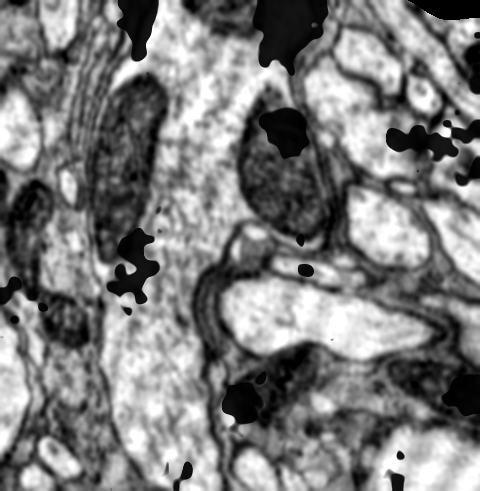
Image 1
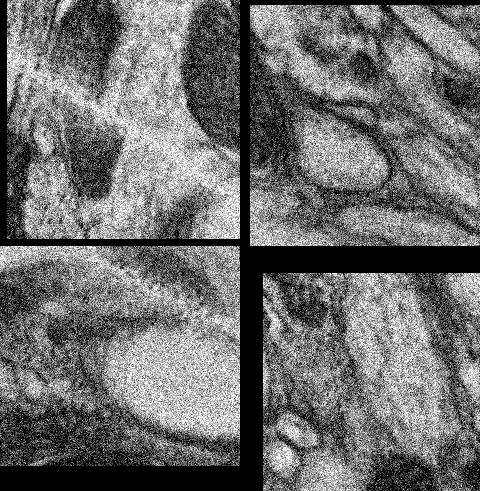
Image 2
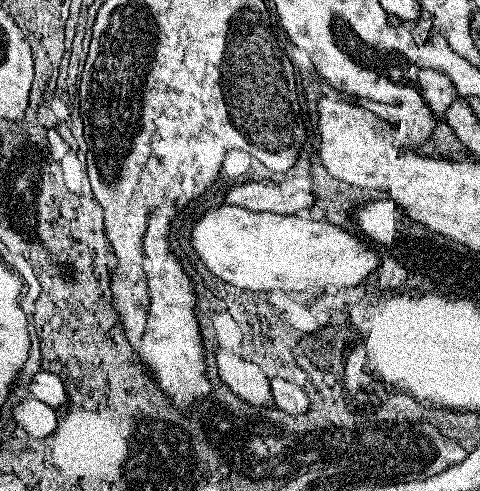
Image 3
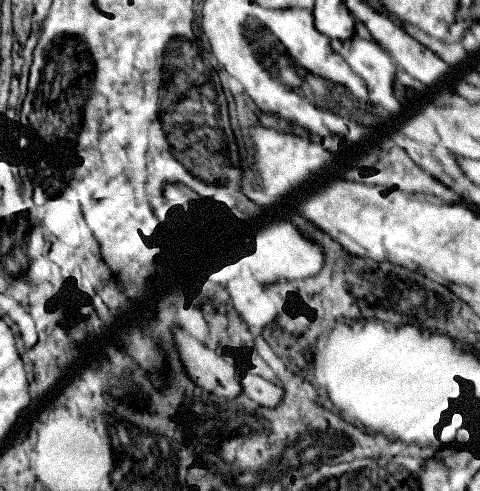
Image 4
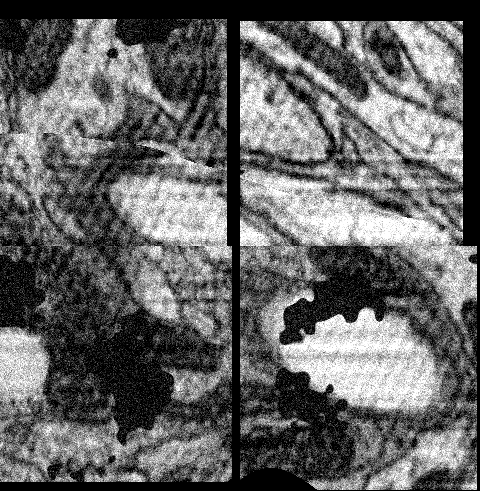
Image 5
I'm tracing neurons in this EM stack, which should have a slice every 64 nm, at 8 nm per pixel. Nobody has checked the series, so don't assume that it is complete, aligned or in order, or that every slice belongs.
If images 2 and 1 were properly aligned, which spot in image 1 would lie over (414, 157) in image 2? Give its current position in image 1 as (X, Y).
(456, 239)

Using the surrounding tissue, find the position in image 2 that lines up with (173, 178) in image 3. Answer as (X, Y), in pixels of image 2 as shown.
(159, 176)

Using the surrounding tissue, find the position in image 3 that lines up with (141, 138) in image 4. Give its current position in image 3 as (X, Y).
(202, 103)

